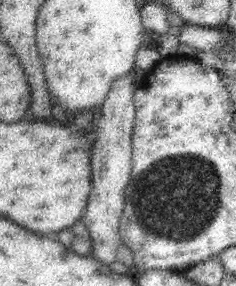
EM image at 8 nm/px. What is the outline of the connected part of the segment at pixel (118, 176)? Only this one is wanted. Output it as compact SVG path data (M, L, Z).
M133 66L131 72L113 82L107 98L103 100L103 115L99 119L97 138L91 150L91 174L93 174L92 189L86 209L80 221L85 223L91 239L91 252L100 264L109 266L117 260L117 246L121 242L119 227L125 206L127 185L130 184L132 169L132 134L134 129L134 92L139 85L134 84L134 76L139 68Z

